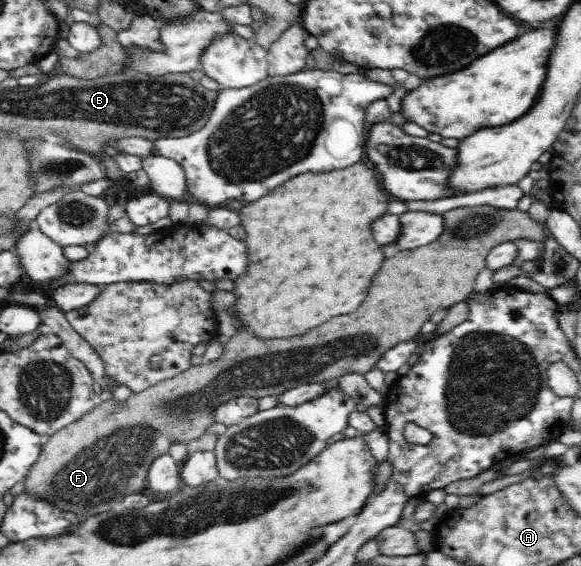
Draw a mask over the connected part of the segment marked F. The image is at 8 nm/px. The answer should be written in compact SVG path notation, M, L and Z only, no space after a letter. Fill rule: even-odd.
M465 207L458 209L451 209L447 211L443 217L445 218L445 231L439 239L428 243L427 245L422 245L416 248L408 249L407 251L399 251L395 257L387 259L379 277L375 277L371 289L369 289L369 295L365 299L365 303L359 307L359 313L351 313L351 315L345 315L345 317L333 317L329 319L327 323L319 325L317 329L309 329L307 333L303 335L295 335L295 337L285 337L285 339L263 339L263 337L257 337L255 331L251 329L237 329L235 335L231 335L227 340L227 344L224 346L223 353L217 357L217 359L204 360L200 365L191 365L185 371L170 377L169 379L164 379L154 383L153 385L148 385L145 389L141 391L132 391L127 397L126 400L117 400L115 396L107 401L100 401L99 405L95 409L89 410L89 413L85 413L81 419L69 423L66 427L63 427L53 433L53 435L47 436L47 441L43 445L43 449L39 452L37 459L30 465L29 473L24 477L25 480L25 489L24 493L31 496L34 500L43 500L47 503L50 503L55 508L67 510L75 515L95 515L95 513L103 513L103 511L109 511L117 501L121 501L124 497L128 495L135 494L135 491L144 491L148 486L147 477L151 468L151 464L158 457L162 455L169 454L170 449L174 444L188 444L191 441L195 441L201 438L203 434L207 434L207 429L211 425L216 423L216 410L226 401L232 400L237 397L254 397L260 398L265 397L266 395L281 395L285 393L288 389L293 389L293 386L304 384L305 382L320 382L325 380L332 380L338 375L343 375L345 372L355 372L364 374L366 371L369 371L373 366L376 365L377 361L381 359L381 356L391 349L396 343L399 343L401 340L405 341L410 337L413 337L415 334L418 334L420 331L421 325L425 321L429 321L429 317L439 309L439 307L449 307L461 299L466 299L470 295L467 291L471 291L475 285L475 277L477 277L477 271L481 272L481 269L484 268L484 259L485 256L489 253L489 250L492 247L495 247L497 244L505 244L506 242L511 242L517 238L529 242L530 244L538 244L539 241L545 239L547 235L547 222L539 223L535 219L531 219L529 213L523 211L503 211L495 209L493 207ZM451 273L459 273L461 279L459 281L453 281L451 279Z

